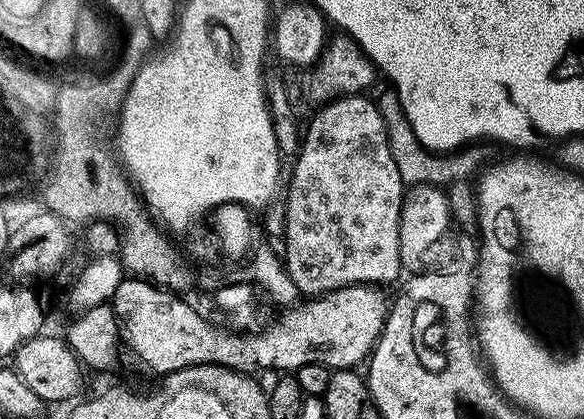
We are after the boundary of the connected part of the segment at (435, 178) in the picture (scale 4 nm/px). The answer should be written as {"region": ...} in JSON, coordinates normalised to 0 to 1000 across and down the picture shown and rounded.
{"region":[[[661,210],[654,227],[646,227],[644,241],[651,277],[658,277],[664,344],[671,353],[671,382],[678,382],[678,401],[685,401],[685,420],[697,446],[764,449],[777,432],[810,427],[827,403],[825,368],[822,360],[812,358],[818,353],[793,353],[783,363],[745,363],[726,356],[719,334],[712,334],[712,315],[705,315],[705,296],[695,284],[692,258],[673,212]]]}

